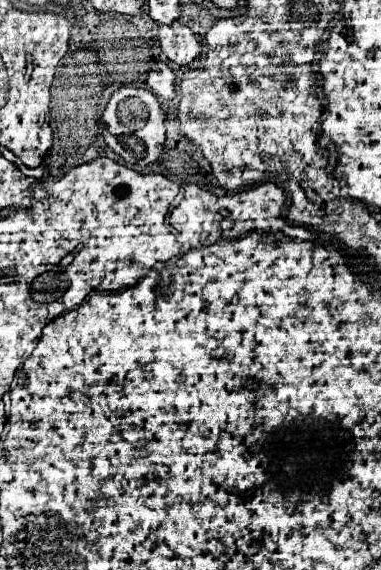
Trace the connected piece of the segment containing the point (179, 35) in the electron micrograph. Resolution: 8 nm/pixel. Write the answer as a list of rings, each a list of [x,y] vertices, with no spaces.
[[[173,22],[171,26],[161,26],[159,42],[165,56],[181,68],[189,66],[193,60],[201,56],[201,42],[191,32],[191,28],[183,26],[181,22]]]

